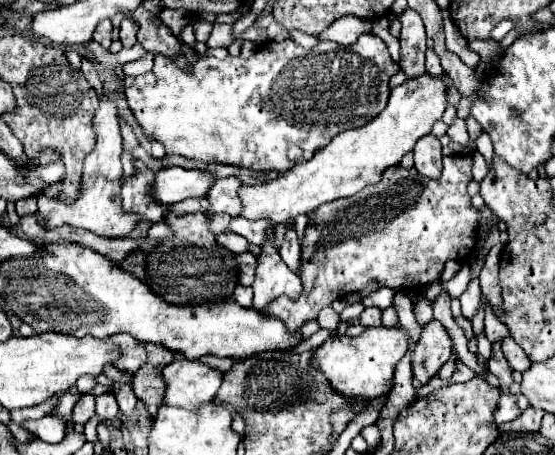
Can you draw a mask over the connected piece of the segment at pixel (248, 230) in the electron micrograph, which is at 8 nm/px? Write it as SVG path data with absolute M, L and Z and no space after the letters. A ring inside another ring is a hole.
M235 217L235 219L231 219L231 223L227 225L225 233L237 233L237 235L245 237L249 243L263 245L263 243L265 243L265 227L267 227L267 219L249 221L249 219Z

